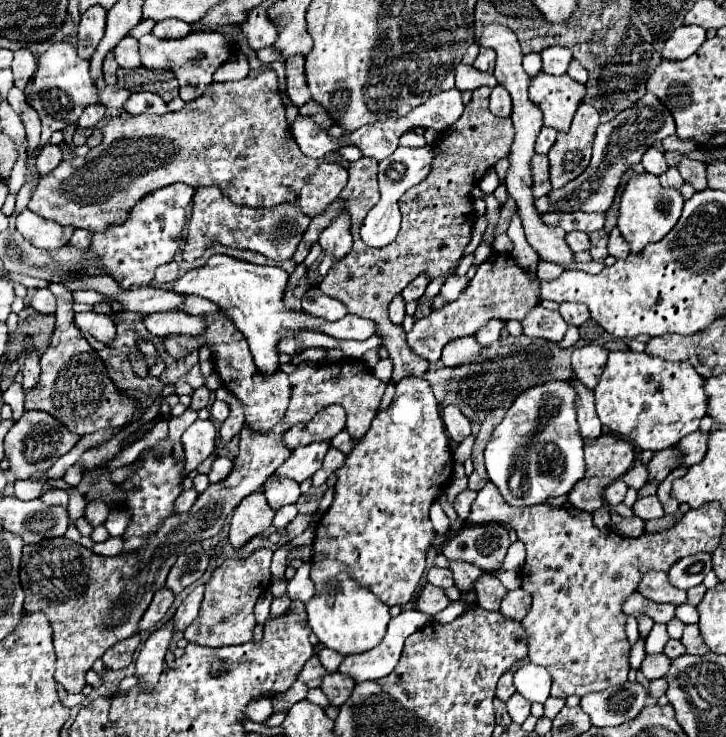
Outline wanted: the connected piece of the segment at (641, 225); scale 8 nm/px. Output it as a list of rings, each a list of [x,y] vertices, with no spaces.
[[[642,173],[632,175],[630,181],[624,187],[622,199],[620,199],[620,213],[618,213],[618,229],[622,237],[630,243],[634,253],[640,253],[644,245],[660,241],[680,219],[684,199],[678,189],[662,187],[656,175]]]

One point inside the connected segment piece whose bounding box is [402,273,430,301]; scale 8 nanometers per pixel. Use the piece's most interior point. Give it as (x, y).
(415, 290)

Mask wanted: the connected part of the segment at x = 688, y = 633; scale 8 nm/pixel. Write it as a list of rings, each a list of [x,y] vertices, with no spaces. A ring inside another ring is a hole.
[[[686,625],[680,641],[684,643],[686,653],[690,653],[690,655],[704,655],[704,653],[708,653],[708,651],[710,651],[710,649],[704,645],[702,637],[700,637],[698,625]]]

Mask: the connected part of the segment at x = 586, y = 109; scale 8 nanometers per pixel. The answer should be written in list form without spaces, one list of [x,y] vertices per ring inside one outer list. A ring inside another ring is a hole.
[[[582,103],[574,115],[570,131],[558,133],[556,143],[548,151],[550,183],[554,189],[576,179],[588,167],[598,125],[598,111],[592,105]]]

